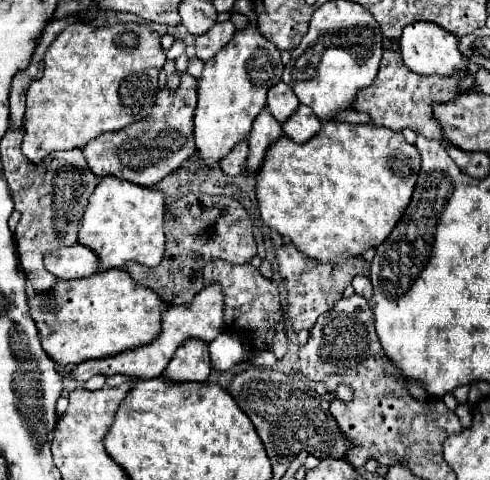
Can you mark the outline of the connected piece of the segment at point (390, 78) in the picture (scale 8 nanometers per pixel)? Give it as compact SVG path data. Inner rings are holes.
M385 49L379 65L379 73L367 89L361 89L355 97L355 111L367 113L375 125L389 127L393 131L413 129L415 133L427 137L427 139L443 139L443 129L439 129L439 121L435 121L435 115L431 113L435 103L451 101L451 97L457 97L461 87L459 83L469 75L469 71L459 71L455 77L435 77L435 75L417 75L411 73L401 59L399 51Z

